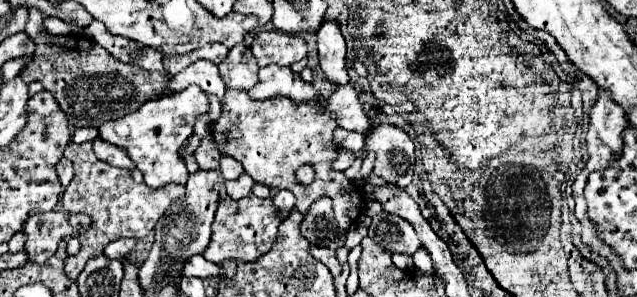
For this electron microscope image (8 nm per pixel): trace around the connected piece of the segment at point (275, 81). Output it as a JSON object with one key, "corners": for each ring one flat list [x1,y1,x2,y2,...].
{"corners":[[279,65,261,67,259,81,253,89,249,89,249,97,263,101,263,99,271,99,275,95,287,95,297,103,319,97,315,87,311,83,305,83,289,67,279,67]]}

